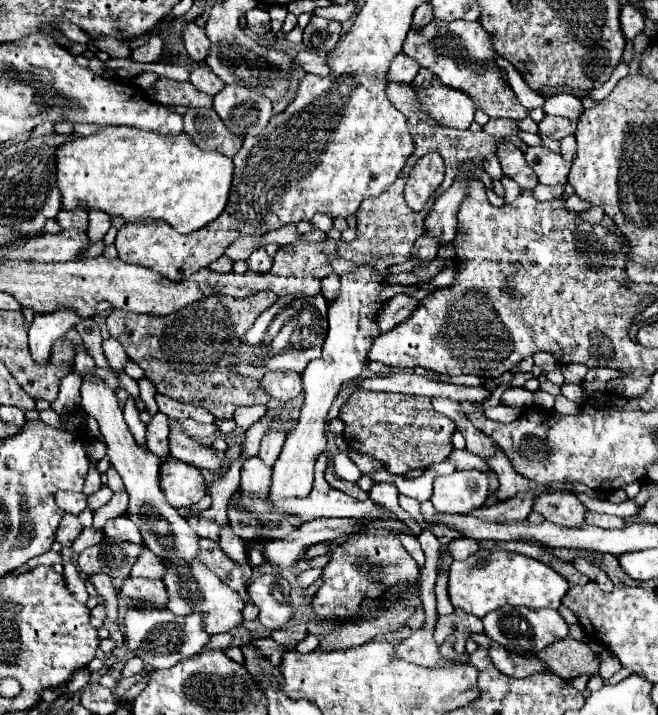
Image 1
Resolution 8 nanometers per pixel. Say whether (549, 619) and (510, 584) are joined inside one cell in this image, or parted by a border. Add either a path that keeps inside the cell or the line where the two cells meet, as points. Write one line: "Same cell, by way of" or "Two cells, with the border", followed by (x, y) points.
Two cells, with the border (481, 618), (484, 618), (490, 611), (495, 611), (507, 604), (514, 607), (529, 607), (530, 609), (550, 608), (558, 610)

